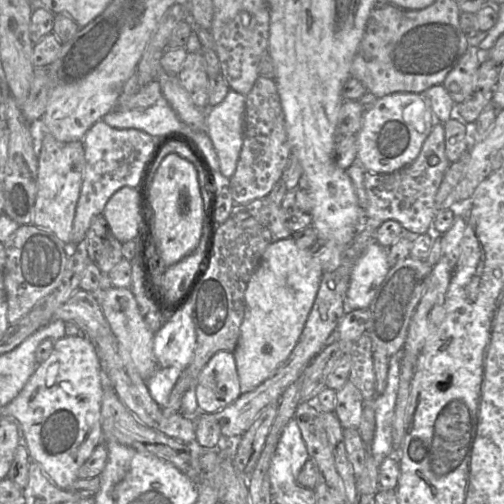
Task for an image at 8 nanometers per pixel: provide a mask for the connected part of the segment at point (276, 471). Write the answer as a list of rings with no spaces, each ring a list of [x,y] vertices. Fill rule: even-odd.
[[[293,418],[285,426],[271,459],[271,489],[297,483],[298,475],[309,458],[300,428]]]

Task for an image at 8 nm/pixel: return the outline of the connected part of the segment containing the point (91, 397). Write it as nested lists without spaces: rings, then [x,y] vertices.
[[[82,334],[75,336],[64,336],[54,341],[54,347],[49,357],[38,366],[22,391],[5,407],[5,415],[15,420],[21,429],[22,442],[25,444],[31,460],[37,462],[42,467],[49,479],[61,489],[69,489],[70,486],[78,479],[78,472],[83,463],[90,457],[95,447],[103,441],[103,432],[101,424],[101,402],[103,390],[109,387],[109,378],[105,371],[101,369],[101,361],[92,343]]]

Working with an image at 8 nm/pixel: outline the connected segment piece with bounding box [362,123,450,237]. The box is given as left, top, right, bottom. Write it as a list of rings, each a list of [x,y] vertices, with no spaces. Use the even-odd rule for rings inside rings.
[[[435,123],[418,157],[409,166],[389,174],[365,172],[364,184],[368,207],[364,213],[362,228],[375,234],[382,223],[396,220],[410,236],[433,233],[435,198],[449,166],[450,162],[445,153],[444,124]]]

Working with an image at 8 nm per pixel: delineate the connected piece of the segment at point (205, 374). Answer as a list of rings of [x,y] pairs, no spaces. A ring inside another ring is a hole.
[[[232,352],[212,356],[196,381],[198,410],[212,414],[233,403],[241,395],[240,381]]]

